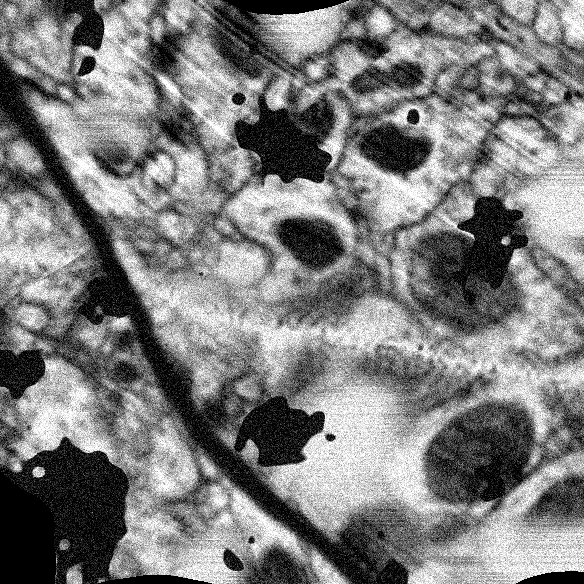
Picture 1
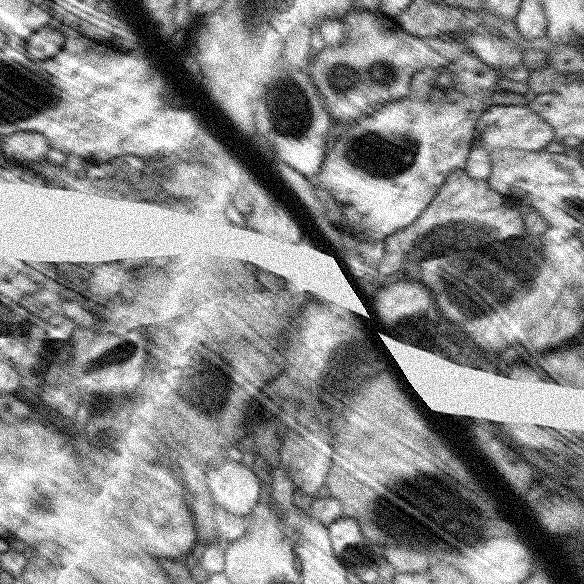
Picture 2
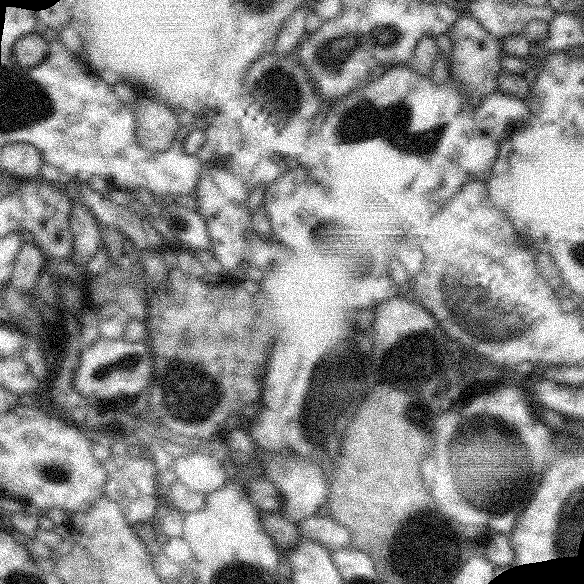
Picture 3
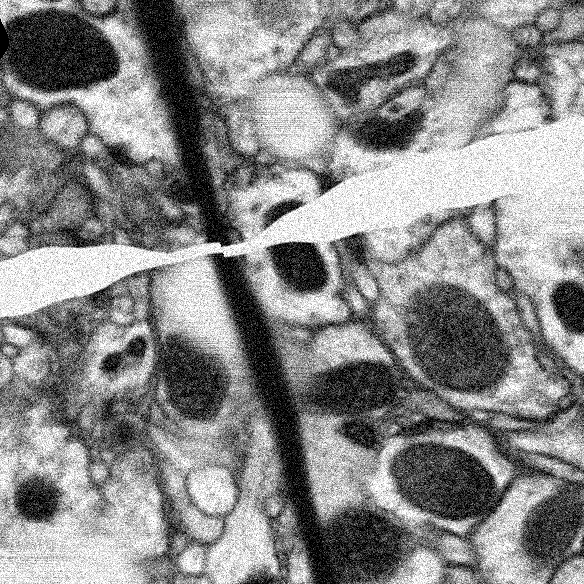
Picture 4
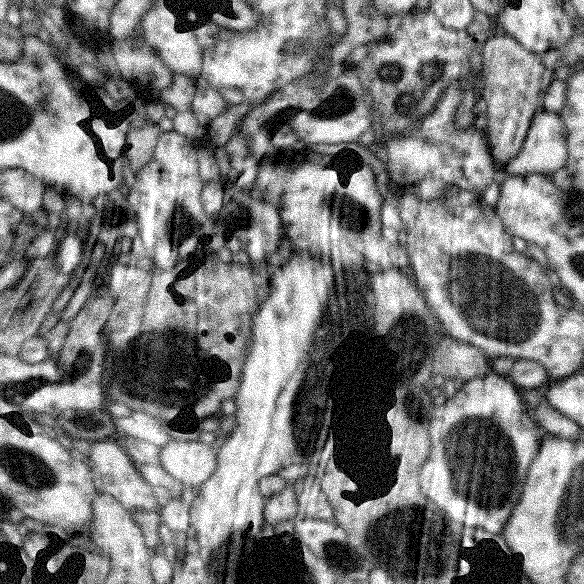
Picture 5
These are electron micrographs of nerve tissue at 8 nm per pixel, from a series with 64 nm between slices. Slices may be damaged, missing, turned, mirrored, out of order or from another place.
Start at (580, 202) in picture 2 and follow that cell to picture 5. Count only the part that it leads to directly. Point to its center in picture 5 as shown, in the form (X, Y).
(531, 209)

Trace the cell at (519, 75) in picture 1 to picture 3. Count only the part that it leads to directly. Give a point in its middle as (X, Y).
(504, 16)

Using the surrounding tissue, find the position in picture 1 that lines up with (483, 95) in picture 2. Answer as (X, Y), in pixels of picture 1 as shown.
(499, 102)

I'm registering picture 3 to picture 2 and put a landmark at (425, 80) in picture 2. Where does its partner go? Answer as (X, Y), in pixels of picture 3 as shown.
(431, 45)

